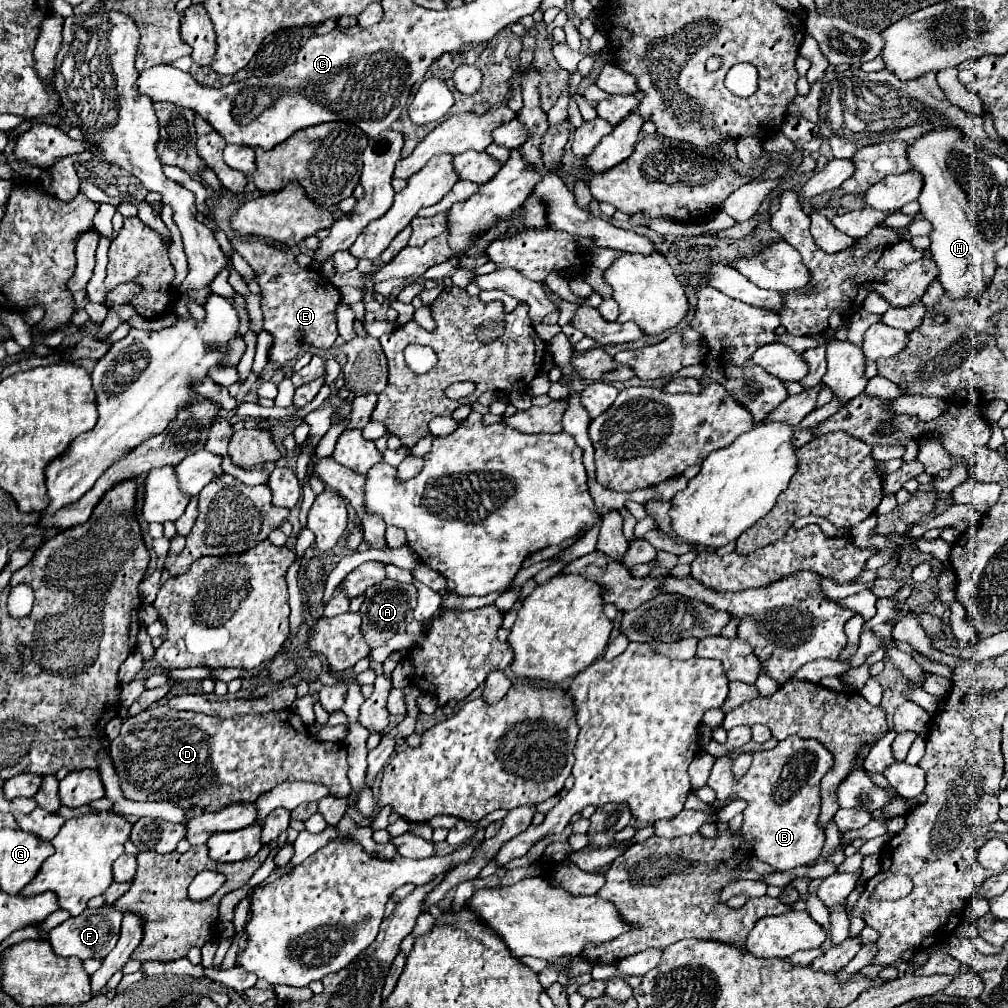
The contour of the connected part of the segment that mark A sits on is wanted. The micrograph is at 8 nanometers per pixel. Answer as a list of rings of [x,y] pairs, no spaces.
[[[386,579],[384,583],[378,583],[376,587],[370,587],[366,591],[366,599],[360,607],[362,615],[362,631],[368,639],[368,645],[372,649],[382,647],[394,633],[404,633],[406,625],[414,619],[414,607],[416,607],[416,587],[404,587],[394,579]]]

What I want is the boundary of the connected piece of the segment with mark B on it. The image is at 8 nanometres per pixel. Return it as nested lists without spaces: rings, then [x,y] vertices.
[[[788,737],[770,751],[754,753],[752,767],[740,781],[732,779],[732,761],[728,757],[716,759],[708,787],[714,789],[716,799],[738,795],[738,799],[748,803],[744,809],[742,833],[754,839],[754,855],[778,871],[790,871],[816,861],[824,847],[824,829],[818,827],[820,781],[832,765],[832,753],[816,739]]]

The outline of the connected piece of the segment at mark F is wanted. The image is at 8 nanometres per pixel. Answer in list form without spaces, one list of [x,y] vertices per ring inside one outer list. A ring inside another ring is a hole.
[[[102,905],[98,909],[84,909],[82,915],[70,917],[62,925],[54,927],[50,931],[50,945],[60,957],[80,957],[80,959],[104,959],[116,945],[118,935],[120,935],[120,921],[122,921],[122,911],[114,909],[110,905]]]

